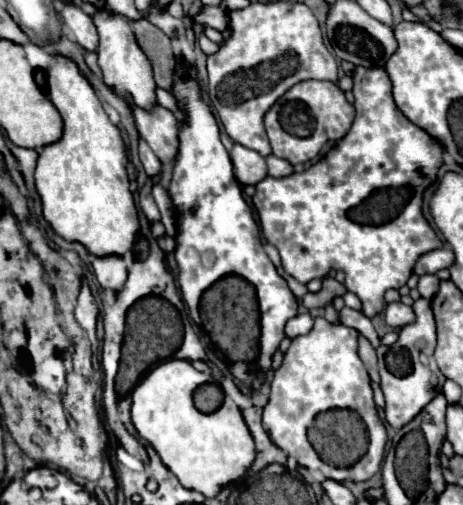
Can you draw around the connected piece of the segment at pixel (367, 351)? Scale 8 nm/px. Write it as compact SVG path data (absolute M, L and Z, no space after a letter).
M358 336L358 356L360 356L360 360L364 362L370 378L372 378L374 382L380 382L378 368L376 368L376 350L372 348L372 344L370 344L364 336Z

